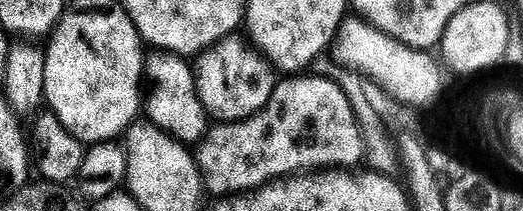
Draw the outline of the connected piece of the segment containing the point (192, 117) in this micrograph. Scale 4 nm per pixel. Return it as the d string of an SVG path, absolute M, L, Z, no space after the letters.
M154 50L153 56L146 58L143 63L143 75L146 80L153 82L153 88L148 88L147 98L143 103L143 111L148 122L163 129L174 139L186 145L196 145L205 138L207 116L205 106L197 92L197 76L194 68L189 67L184 58L167 51Z

